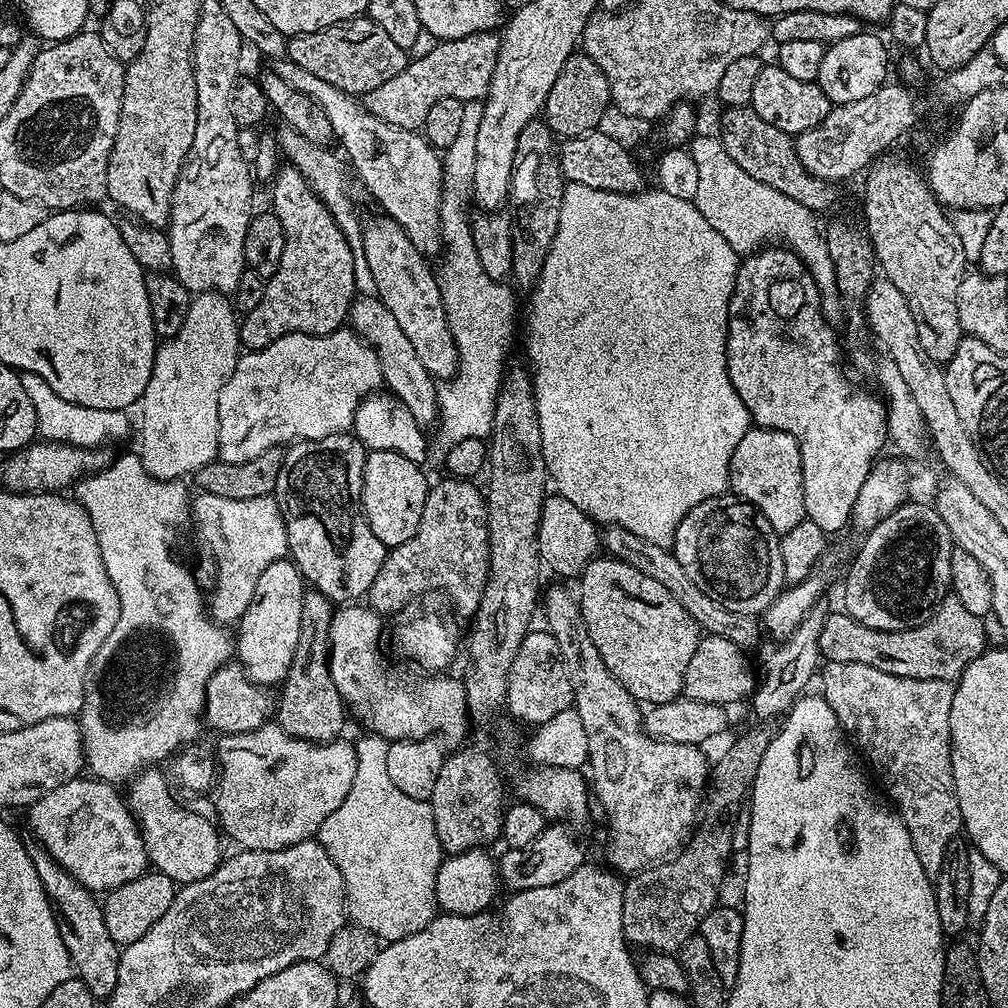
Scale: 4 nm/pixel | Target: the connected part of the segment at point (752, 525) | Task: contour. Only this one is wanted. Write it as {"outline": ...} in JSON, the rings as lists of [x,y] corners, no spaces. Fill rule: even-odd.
{"outline":[[[725,494],[698,502],[698,506],[694,506],[694,510],[682,518],[676,527],[671,549],[676,553],[678,562],[682,562],[682,570],[686,570],[698,590],[706,590],[706,594],[710,594],[714,602],[726,606],[728,612],[741,612],[752,618],[766,611],[785,587],[780,538],[781,533],[776,532],[770,522],[766,522],[764,515],[753,504],[746,503],[735,494]]]}

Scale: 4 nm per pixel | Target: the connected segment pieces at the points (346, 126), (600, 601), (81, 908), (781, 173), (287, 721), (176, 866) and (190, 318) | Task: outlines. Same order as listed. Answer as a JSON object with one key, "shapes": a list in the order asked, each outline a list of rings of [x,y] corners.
{"shapes":[[[[290,59],[273,60],[270,71],[278,74],[289,83],[294,90],[306,94],[306,98],[314,98],[330,118],[333,137],[344,147],[351,169],[362,178],[367,190],[376,198],[389,219],[402,226],[407,236],[419,252],[434,256],[441,251],[440,239],[440,207],[443,204],[442,182],[443,161],[437,149],[433,148],[419,131],[411,132],[402,126],[390,126],[390,122],[382,122],[382,118],[374,118],[374,114],[364,108],[363,103],[349,92],[338,90],[338,86],[330,86],[323,78],[308,72],[298,62]]],[[[600,559],[591,560],[580,573],[578,599],[582,618],[586,618],[586,630],[590,630],[590,638],[598,646],[606,670],[645,705],[677,699],[684,691],[686,666],[694,658],[701,629],[662,582],[654,582],[654,578],[621,560]]],[[[29,843],[27,849],[34,862],[34,870],[38,870],[38,878],[46,890],[48,901],[52,904],[52,912],[58,922],[58,934],[62,934],[62,942],[66,942],[66,950],[72,959],[75,975],[97,1001],[107,1000],[110,994],[114,994],[114,986],[118,986],[118,966],[122,948],[111,938],[106,928],[101,901],[91,890],[82,887],[39,844]]],[[[751,105],[727,107],[723,112],[718,130],[720,142],[732,160],[749,176],[800,202],[815,214],[822,214],[835,202],[835,185],[805,170],[797,156],[793,137],[763,121]]],[[[315,590],[305,591],[300,641],[274,708],[274,720],[286,734],[299,740],[313,740],[315,744],[327,744],[337,739],[344,728],[346,705],[334,678],[328,669],[328,631],[332,625],[333,601]]],[[[153,766],[135,777],[127,785],[126,803],[132,811],[132,817],[140,825],[140,837],[144,840],[149,865],[155,871],[168,875],[177,885],[193,884],[214,874],[220,865],[222,836],[213,821],[212,825],[202,813],[192,808],[183,808],[172,797],[168,780],[160,771],[159,767]]],[[[197,293],[189,301],[181,330],[157,347],[154,370],[140,399],[142,442],[138,449],[152,477],[180,480],[217,459],[217,400],[240,357],[239,325],[237,313],[223,293]]]]}

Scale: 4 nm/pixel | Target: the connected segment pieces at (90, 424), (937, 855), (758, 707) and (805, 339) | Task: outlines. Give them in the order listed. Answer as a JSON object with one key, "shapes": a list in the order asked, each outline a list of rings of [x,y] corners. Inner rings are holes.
{"shapes":[[[[33,372],[20,373],[22,387],[34,405],[36,430],[41,441],[50,444],[69,444],[75,448],[99,449],[103,440],[111,436],[124,436],[128,432],[128,415],[124,410],[94,410],[90,406],[78,406],[78,402],[66,402],[43,378]]],[[[833,660],[823,665],[819,680],[824,687],[824,701],[834,710],[870,768],[872,763],[871,771],[880,775],[879,783],[882,788],[884,783],[883,791],[899,811],[922,870],[929,878],[939,876],[946,846],[962,832],[952,773],[950,706],[956,693],[953,681],[906,678],[874,670],[874,666],[862,662]]],[[[823,603],[815,604],[808,611],[808,616],[802,618],[802,622],[797,626],[791,636],[783,641],[781,648],[776,648],[768,656],[768,661],[764,664],[764,676],[757,683],[755,692],[750,697],[752,712],[757,716],[757,721],[768,722],[771,716],[783,717],[788,709],[805,695],[808,683],[817,675],[822,664],[820,654],[820,635],[824,619],[829,616],[829,609],[824,609]]],[[[764,246],[759,250],[743,257],[739,270],[736,271],[736,285],[730,298],[728,307],[728,341],[726,350],[728,351],[728,373],[730,382],[734,390],[738,390],[738,398],[746,406],[746,410],[752,415],[752,424],[757,428],[773,428],[782,430],[790,434],[798,442],[798,450],[802,454],[802,490],[804,491],[804,515],[807,520],[814,522],[814,526],[819,526],[822,531],[835,534],[844,527],[849,527],[854,502],[858,502],[858,490],[862,490],[862,482],[870,474],[873,464],[876,463],[880,452],[884,448],[884,443],[889,443],[888,435],[888,405],[883,399],[879,400],[872,392],[867,392],[864,388],[859,388],[850,377],[844,373],[844,368],[840,365],[842,360],[842,340],[836,337],[834,329],[828,325],[828,320],[823,316],[822,299],[820,288],[816,284],[812,273],[807,265],[795,252],[784,246]]]]}

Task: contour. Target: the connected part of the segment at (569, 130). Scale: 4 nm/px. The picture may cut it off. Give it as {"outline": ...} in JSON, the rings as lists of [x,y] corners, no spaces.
{"outline":[[[577,50],[572,53],[566,66],[562,66],[562,74],[558,74],[554,86],[550,86],[542,119],[557,137],[581,136],[601,127],[600,119],[611,104],[610,82],[606,82],[606,74],[602,74],[594,58],[590,58],[582,50]]]}

